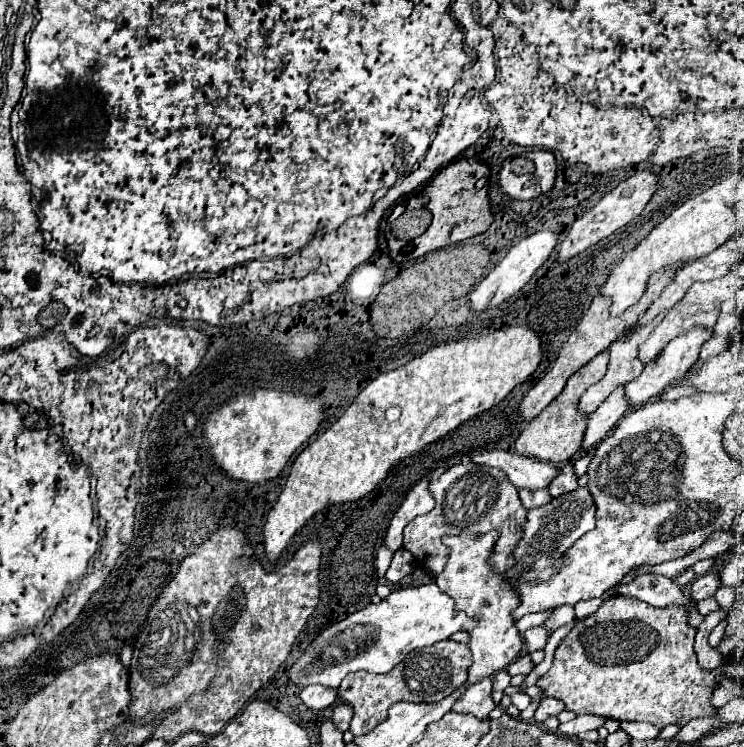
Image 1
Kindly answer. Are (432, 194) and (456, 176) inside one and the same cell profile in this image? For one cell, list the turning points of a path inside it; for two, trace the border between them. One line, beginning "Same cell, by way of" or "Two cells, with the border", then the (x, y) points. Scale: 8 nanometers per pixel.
Same cell, by way of (444, 188)

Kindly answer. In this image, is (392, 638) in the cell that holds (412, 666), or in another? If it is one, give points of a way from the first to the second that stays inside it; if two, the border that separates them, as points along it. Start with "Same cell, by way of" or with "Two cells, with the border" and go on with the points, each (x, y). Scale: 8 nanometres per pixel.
Two cells, with the border (384, 674), (399, 666), (399, 663), (402, 663), (403, 659), (406, 659), (407, 655), (411, 654), (411, 651), (432, 646)

